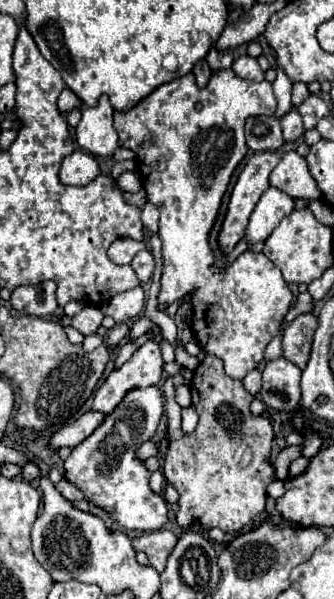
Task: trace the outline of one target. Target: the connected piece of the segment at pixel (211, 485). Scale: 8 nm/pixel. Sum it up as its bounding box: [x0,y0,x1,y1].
[164,354,276,532]

